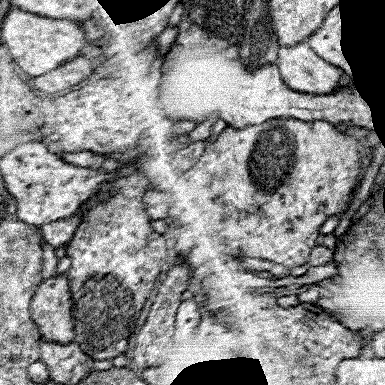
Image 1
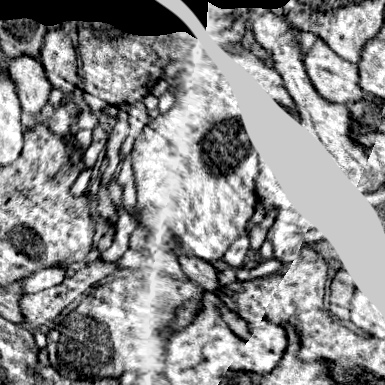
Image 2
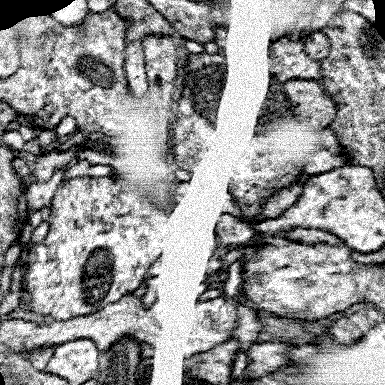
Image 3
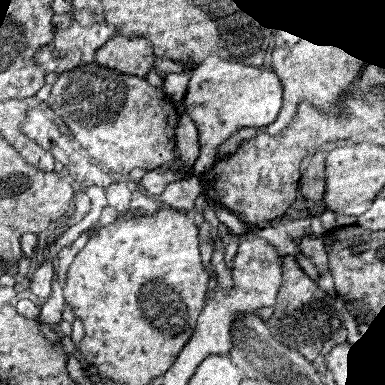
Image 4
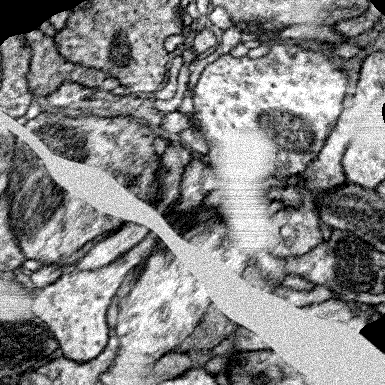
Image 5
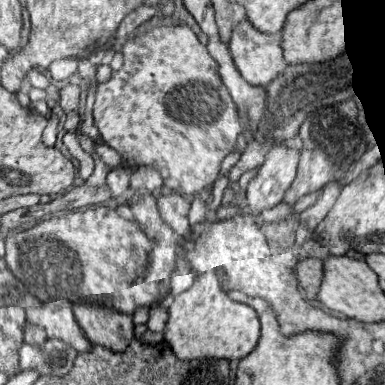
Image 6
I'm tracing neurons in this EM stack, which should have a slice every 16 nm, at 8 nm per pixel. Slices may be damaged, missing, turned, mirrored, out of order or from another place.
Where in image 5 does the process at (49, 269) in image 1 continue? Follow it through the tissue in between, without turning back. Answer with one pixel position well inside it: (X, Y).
(23, 279)

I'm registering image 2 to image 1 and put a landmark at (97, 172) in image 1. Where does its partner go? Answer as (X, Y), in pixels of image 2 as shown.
(218, 318)

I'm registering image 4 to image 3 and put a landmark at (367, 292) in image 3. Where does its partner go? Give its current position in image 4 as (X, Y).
(301, 146)

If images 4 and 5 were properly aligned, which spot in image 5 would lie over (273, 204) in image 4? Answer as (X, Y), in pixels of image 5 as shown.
(191, 311)

